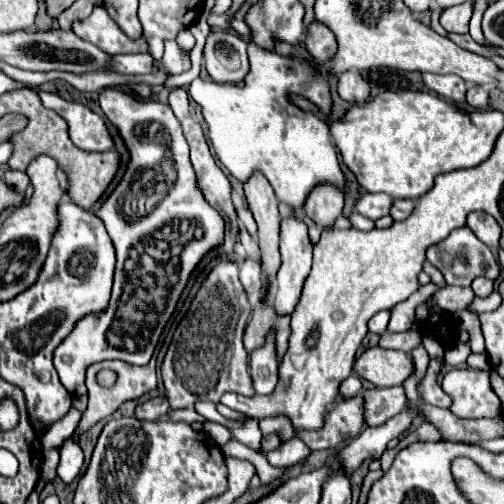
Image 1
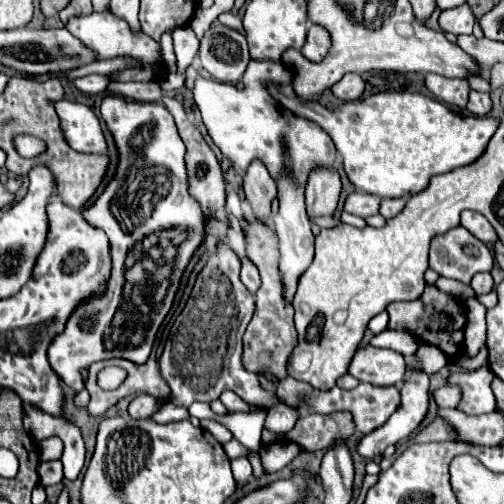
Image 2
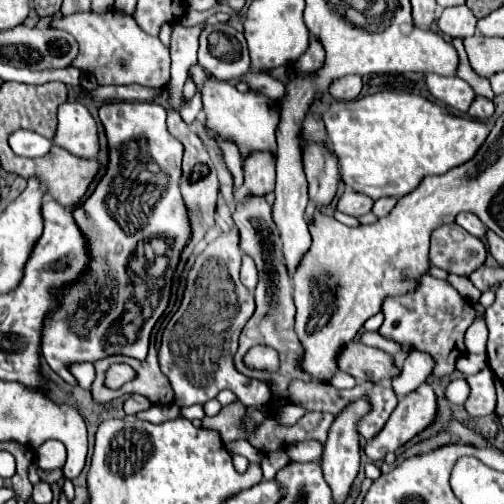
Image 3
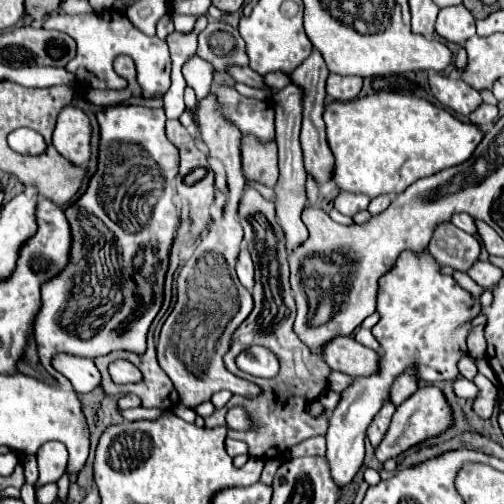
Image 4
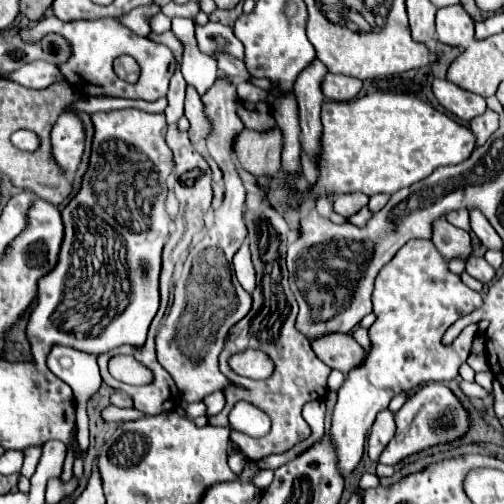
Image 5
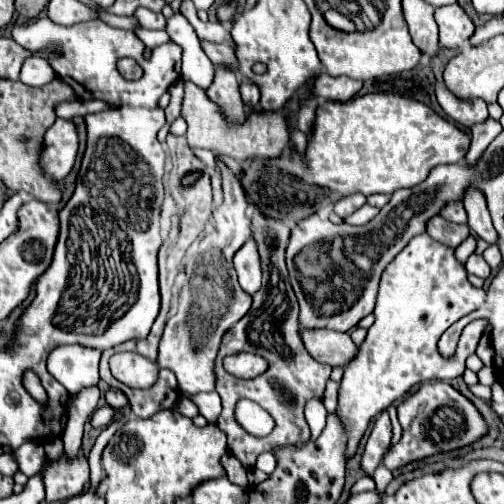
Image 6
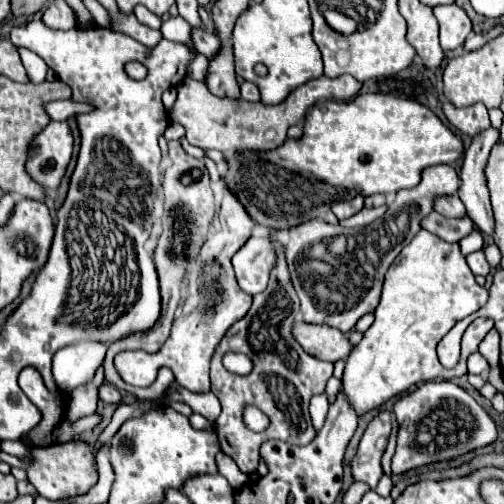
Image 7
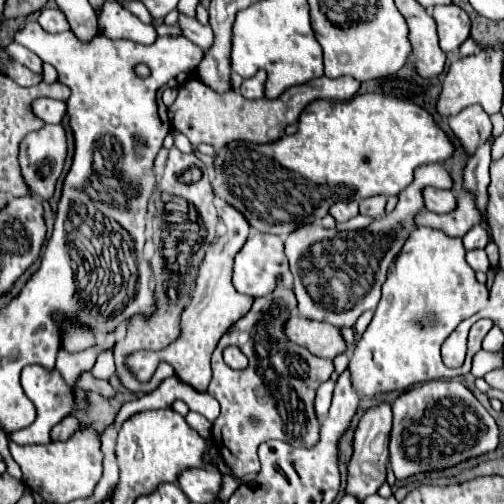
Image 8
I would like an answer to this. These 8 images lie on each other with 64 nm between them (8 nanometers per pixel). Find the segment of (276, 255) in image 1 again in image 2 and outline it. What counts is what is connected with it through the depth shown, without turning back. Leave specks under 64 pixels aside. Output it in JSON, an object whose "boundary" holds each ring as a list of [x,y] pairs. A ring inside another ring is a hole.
{"boundary":[[[254,160],[248,166],[248,172],[244,174],[244,194],[252,206],[254,216],[262,222],[268,222],[270,202],[276,198],[276,184],[268,168],[264,168],[260,160]]]}

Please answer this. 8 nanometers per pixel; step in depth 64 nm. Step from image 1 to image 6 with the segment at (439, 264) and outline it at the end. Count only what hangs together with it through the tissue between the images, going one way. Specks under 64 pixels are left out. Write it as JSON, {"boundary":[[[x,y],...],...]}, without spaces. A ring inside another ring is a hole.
{"boundary":[[[434,216],[426,224],[426,232],[436,236],[438,242],[442,242],[446,246],[452,246],[452,248],[458,248],[460,242],[468,238],[470,228],[468,228],[468,224],[452,224],[452,222],[444,220],[442,216]]]}

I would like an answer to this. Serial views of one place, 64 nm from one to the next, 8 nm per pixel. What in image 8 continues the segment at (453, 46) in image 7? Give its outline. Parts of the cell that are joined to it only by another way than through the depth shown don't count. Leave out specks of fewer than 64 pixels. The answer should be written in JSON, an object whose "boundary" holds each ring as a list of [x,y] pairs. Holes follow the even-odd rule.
{"boundary":[[[434,6],[432,18],[436,20],[438,26],[438,38],[440,38],[440,48],[448,52],[456,52],[460,44],[470,36],[470,18],[468,14],[454,6]]]}

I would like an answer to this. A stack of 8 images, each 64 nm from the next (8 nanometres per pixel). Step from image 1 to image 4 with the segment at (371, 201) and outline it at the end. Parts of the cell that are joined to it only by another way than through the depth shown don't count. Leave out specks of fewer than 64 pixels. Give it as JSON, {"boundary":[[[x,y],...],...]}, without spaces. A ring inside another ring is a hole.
{"boundary":[[[340,192],[338,198],[334,200],[334,208],[342,212],[344,216],[354,216],[356,212],[368,208],[370,198],[364,194],[352,194],[352,192]]]}

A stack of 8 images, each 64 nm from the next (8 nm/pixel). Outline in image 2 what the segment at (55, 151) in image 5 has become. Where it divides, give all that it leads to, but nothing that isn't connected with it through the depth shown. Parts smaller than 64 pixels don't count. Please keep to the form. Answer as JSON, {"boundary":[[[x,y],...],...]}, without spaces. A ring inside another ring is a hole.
{"boundary":[[[60,100],[60,102],[56,102],[56,114],[60,116],[62,134],[64,134],[66,142],[70,144],[70,148],[74,148],[78,152],[88,152],[88,154],[106,154],[106,140],[104,140],[100,122],[88,106],[70,100]]]}

